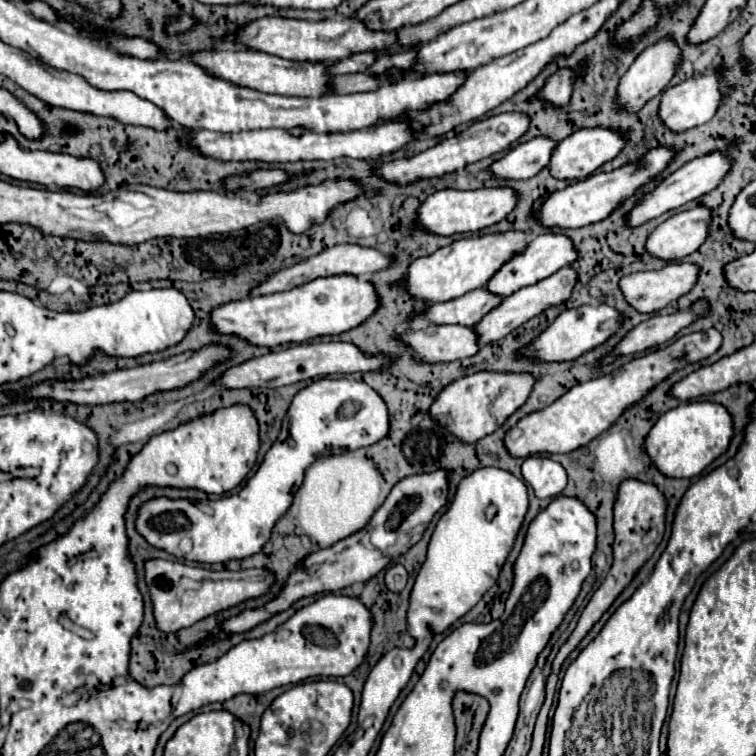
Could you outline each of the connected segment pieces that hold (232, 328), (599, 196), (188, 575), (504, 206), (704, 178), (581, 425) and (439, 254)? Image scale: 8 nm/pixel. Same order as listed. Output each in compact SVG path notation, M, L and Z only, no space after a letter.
M354 276L316 278L304 286L220 304L210 312L210 324L216 334L238 336L252 346L282 346L300 344L318 336L336 336L362 324L378 308L374 286L368 280Z
M654 148L646 154L646 158L640 160L640 164L626 164L618 170L612 170L608 174L592 174L590 178L582 180L582 182L574 182L570 186L566 186L564 190L554 192L552 196L548 196L548 200L538 208L538 224L546 226L546 228L582 228L588 224L594 224L598 220L604 220L620 202L624 202L628 196L634 194L636 188L640 188L642 184L650 182L656 174L660 174L670 160L674 158L674 150L672 148Z
M154 558L144 562L144 580L150 588L156 628L160 628L162 632L176 632L196 624L206 616L236 606L238 602L262 596L272 586L274 576L268 570L258 568L238 572L212 572L198 566Z
M480 188L480 190L440 190L430 194L416 210L416 224L438 236L452 236L464 232L478 232L500 222L506 214L514 210L518 196L512 188Z
M712 152L702 158L696 158L688 164L684 164L682 168L678 168L676 172L672 172L668 178L664 178L652 192L648 192L640 200L636 200L636 206L624 216L624 220L628 220L628 224L632 224L636 228L652 218L662 216L664 212L668 212L672 208L678 208L690 200L696 200L696 198L704 196L706 192L714 190L728 170L730 170L730 160L726 156L722 156L720 152Z
M708 328L704 332L692 332L676 342L668 344L666 348L658 348L642 358L634 358L628 364L616 368L606 376L592 378L570 388L560 400L552 402L548 408L538 412L530 412L528 416L520 418L504 436L504 446L510 456L514 458L528 458L530 454L556 454L556 452L572 452L592 438L602 434L616 418L634 402L638 402L648 390L652 390L658 382L670 376L674 370L684 368L686 364L698 362L708 358L720 348L720 332L716 328Z
M514 230L504 232L504 234L486 234L478 238L454 240L450 246L438 248L430 256L416 258L408 266L402 284L404 284L404 290L414 300L424 302L424 304L454 300L470 290L482 288L504 262L508 262L514 254L522 252L524 248L526 248L526 234L514 232Z

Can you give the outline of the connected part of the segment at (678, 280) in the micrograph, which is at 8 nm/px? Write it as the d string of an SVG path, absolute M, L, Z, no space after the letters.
M670 262L660 270L654 272L636 272L636 274L628 274L622 276L618 282L618 288L624 296L624 300L636 310L636 312L646 312L646 314L654 314L670 304L674 304L682 294L690 292L692 286L696 284L698 278L698 266L688 264L688 262Z

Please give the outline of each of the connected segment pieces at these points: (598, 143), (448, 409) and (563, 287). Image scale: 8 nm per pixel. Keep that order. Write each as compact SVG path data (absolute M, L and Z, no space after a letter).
M582 128L574 132L572 136L564 138L556 144L552 150L552 160L548 164L550 176L556 180L582 180L590 176L596 168L600 168L604 162L612 160L624 146L624 138L620 132L602 130L602 128Z
M476 372L470 376L462 376L442 388L440 396L432 402L430 416L436 418L450 434L454 434L462 444L474 444L476 440L492 434L496 428L504 424L504 420L518 410L530 390L534 386L534 378L530 374L506 374L506 372Z
M564 266L560 268L560 272L554 272L552 276L528 286L528 288L520 288L520 292L514 292L512 296L506 296L502 298L500 302L500 308L492 308L492 312L488 312L488 316L484 316L484 320L480 320L478 324L472 326L472 330L476 332L478 336L478 344L488 344L488 342L494 342L494 340L500 340L504 338L508 332L512 332L514 328L522 326L526 320L534 318L536 314L540 314L542 310L546 310L548 306L554 306L554 304L562 304L570 298L572 294L572 288L576 284L576 272L570 268L570 266Z

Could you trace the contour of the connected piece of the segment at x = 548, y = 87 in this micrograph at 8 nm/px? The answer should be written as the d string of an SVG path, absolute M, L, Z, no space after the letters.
M558 68L538 90L534 98L546 102L552 108L564 108L570 104L574 90L574 72L570 68Z

